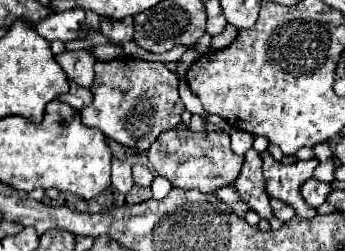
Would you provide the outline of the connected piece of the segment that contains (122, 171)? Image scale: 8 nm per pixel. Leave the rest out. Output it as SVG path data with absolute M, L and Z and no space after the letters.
M114 159L112 161L112 187L120 193L128 193L130 187L134 185L132 181L132 171L130 171L130 163L128 161L120 161Z

